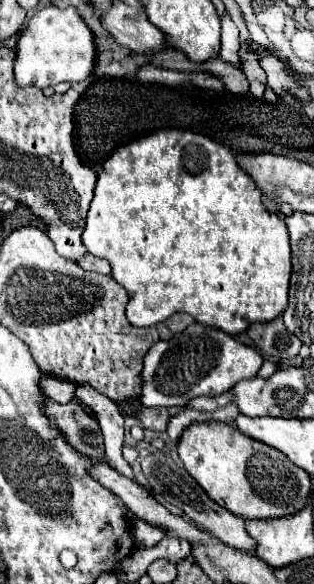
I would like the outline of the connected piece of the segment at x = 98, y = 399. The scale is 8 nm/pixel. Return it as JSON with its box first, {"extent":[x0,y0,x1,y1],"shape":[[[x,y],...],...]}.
{"extent":[76,383,136,481],"shape":[[[76,383],[76,399],[86,403],[100,423],[100,429],[102,429],[102,435],[104,435],[104,457],[102,457],[102,461],[106,465],[110,465],[114,471],[118,471],[120,475],[136,481],[132,467],[122,457],[124,415],[120,413],[118,405],[112,399],[104,397],[102,393],[94,391],[86,383]]]}

